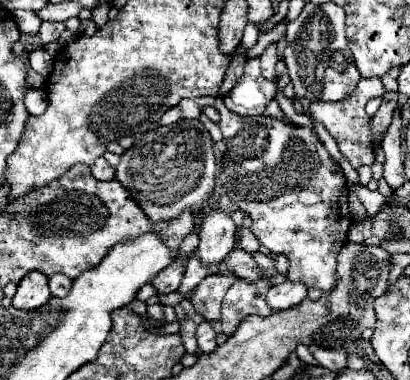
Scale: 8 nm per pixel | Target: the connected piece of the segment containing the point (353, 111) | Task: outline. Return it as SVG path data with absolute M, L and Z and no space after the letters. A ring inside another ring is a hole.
M361 78L357 88L353 90L353 94L349 94L341 102L309 102L311 118L321 122L329 130L329 134L337 140L337 146L339 146L341 154L349 160L349 164L353 168L359 168L361 164L371 166L375 162L373 142L371 142L371 118L365 114L365 104L373 96L381 96L383 92L385 92L385 88L383 88L379 78L367 78L367 80Z

